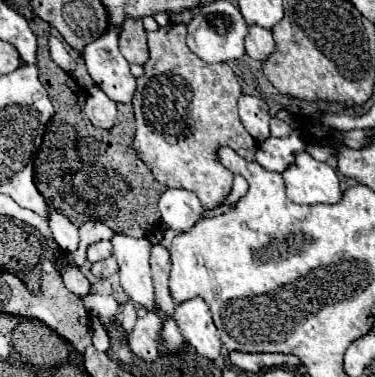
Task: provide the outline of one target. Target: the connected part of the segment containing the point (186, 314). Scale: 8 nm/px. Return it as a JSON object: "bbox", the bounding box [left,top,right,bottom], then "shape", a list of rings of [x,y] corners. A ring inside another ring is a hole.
{"bbox":[173,298,221,360],"shape":[[[191,298],[175,308],[173,320],[179,326],[183,338],[197,350],[197,354],[215,360],[221,350],[221,340],[213,324],[209,306],[203,298]]]}

